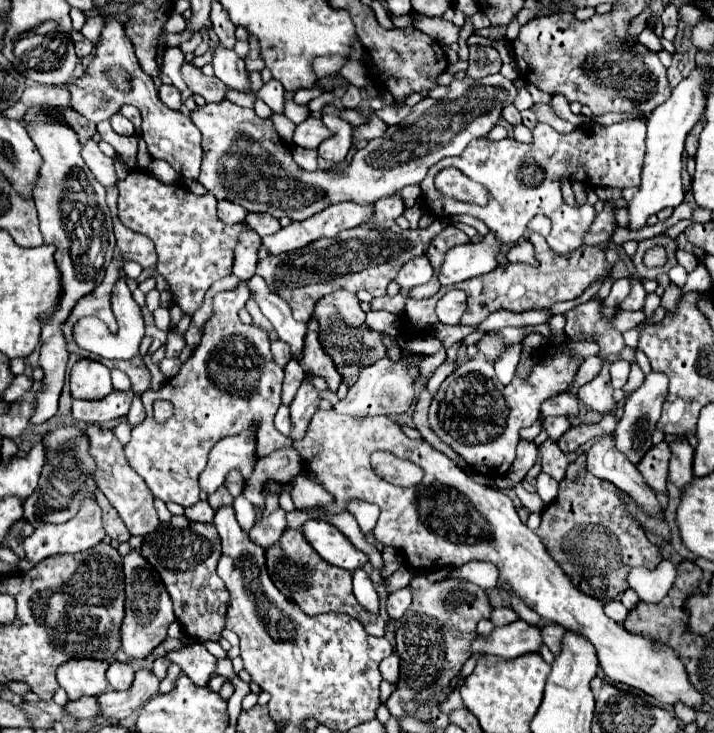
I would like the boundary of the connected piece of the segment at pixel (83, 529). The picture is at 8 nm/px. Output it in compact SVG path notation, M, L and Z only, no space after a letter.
M87 498L75 518L71 518L63 524L43 524L43 526L39 526L29 538L25 538L23 548L25 548L25 554L31 562L41 562L43 558L49 558L49 556L55 556L55 554L89 550L91 546L97 546L99 542L103 542L103 538L105 538L105 528L103 528L103 520L101 520L101 510L93 500Z

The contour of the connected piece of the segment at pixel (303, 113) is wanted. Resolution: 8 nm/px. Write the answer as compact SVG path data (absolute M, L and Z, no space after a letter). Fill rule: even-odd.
M289 100L289 102L285 102L285 116L287 116L291 122L301 124L301 122L309 116L309 108L307 108L307 106L299 106L299 104L295 104L293 100Z

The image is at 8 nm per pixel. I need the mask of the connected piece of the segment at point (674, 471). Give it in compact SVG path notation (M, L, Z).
M665 436L665 442L671 448L671 462L669 462L669 480L683 490L691 480L691 454L693 448L689 446L689 442L683 436Z

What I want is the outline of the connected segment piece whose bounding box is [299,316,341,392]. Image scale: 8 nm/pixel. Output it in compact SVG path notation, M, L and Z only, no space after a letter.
M315 316L307 322L307 336L305 336L305 348L303 348L303 358L299 364L305 368L305 372L311 372L315 376L323 376L329 382L329 388L337 392L341 384L341 374L333 362L333 358L327 354L319 340L319 322Z

